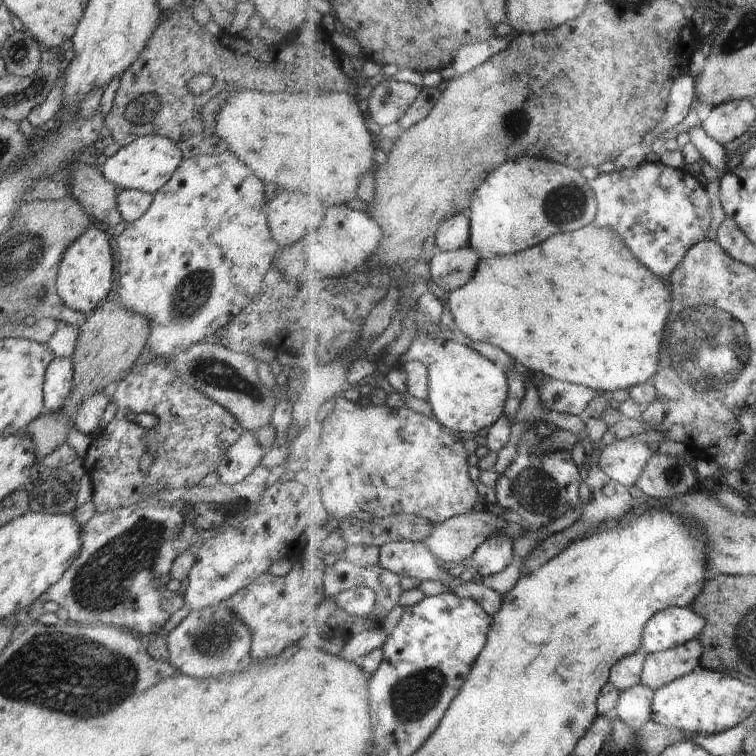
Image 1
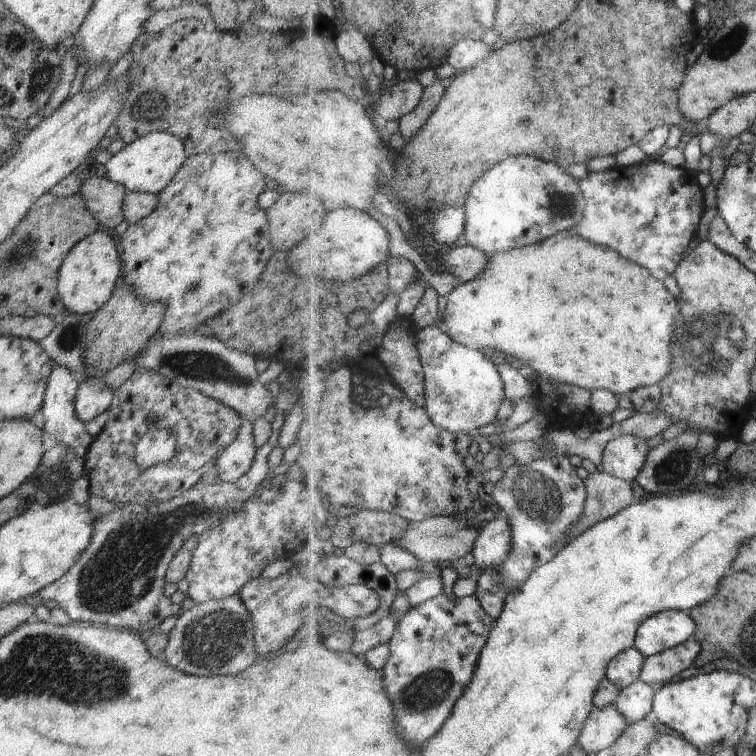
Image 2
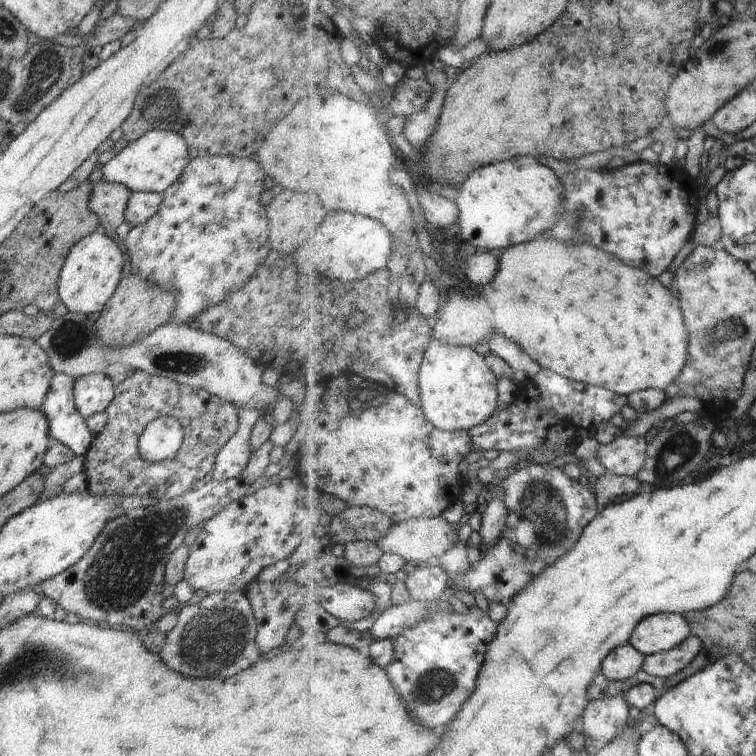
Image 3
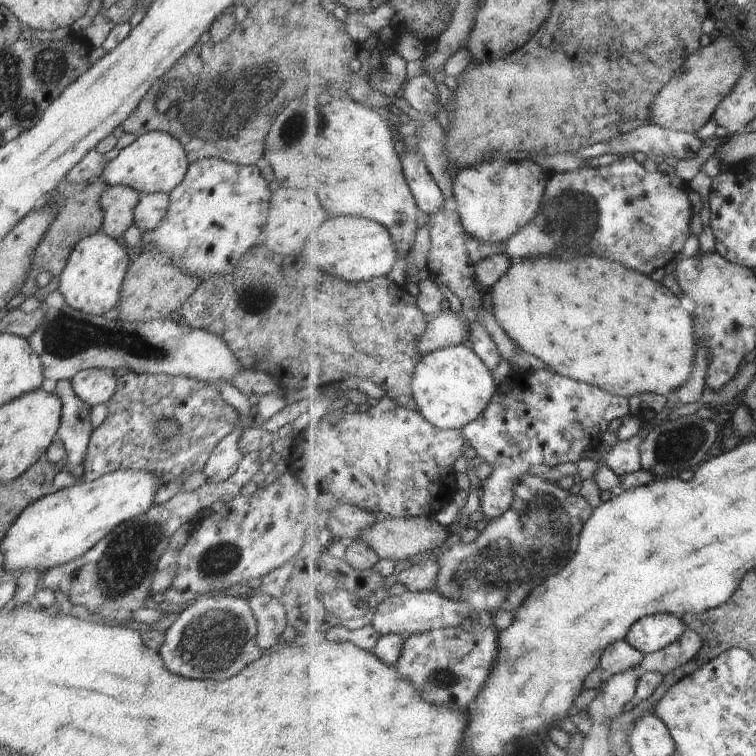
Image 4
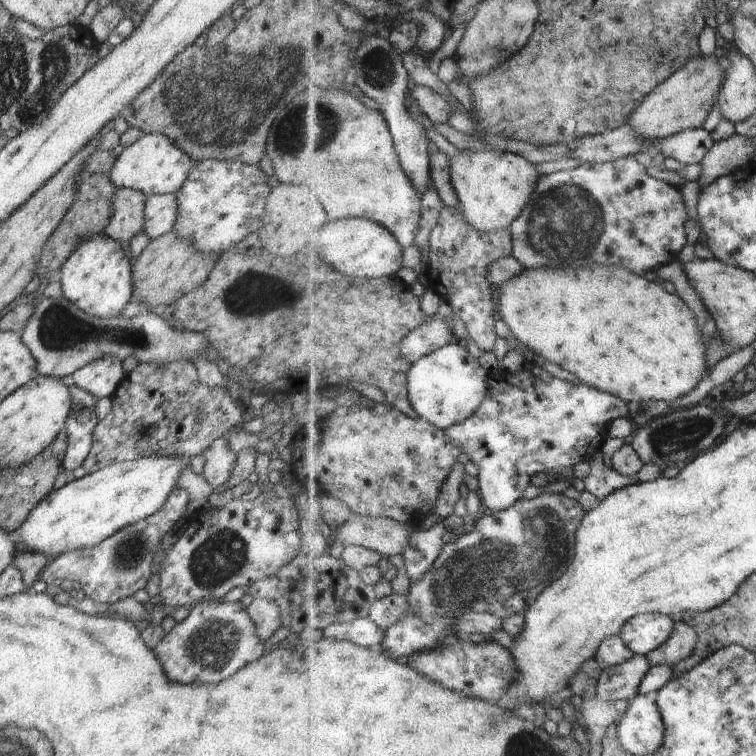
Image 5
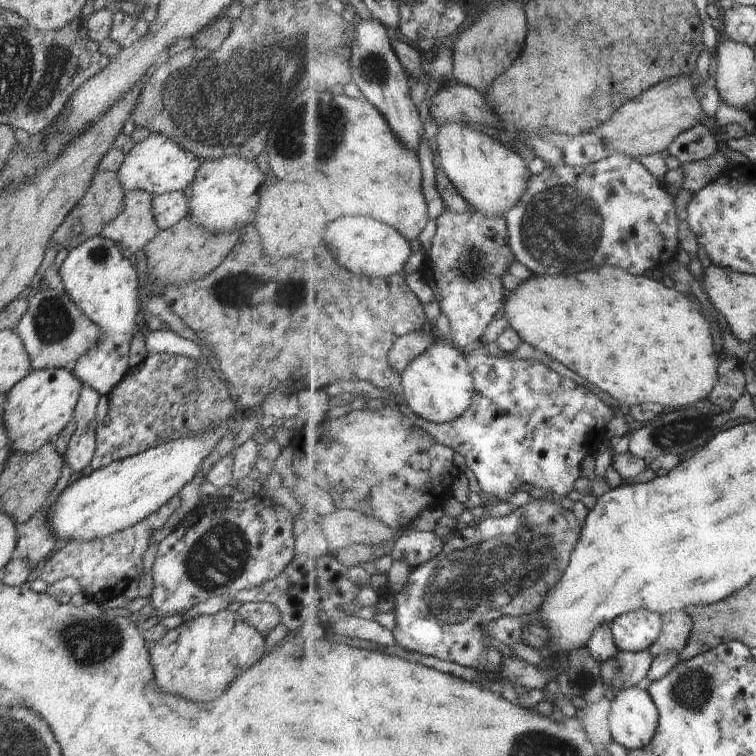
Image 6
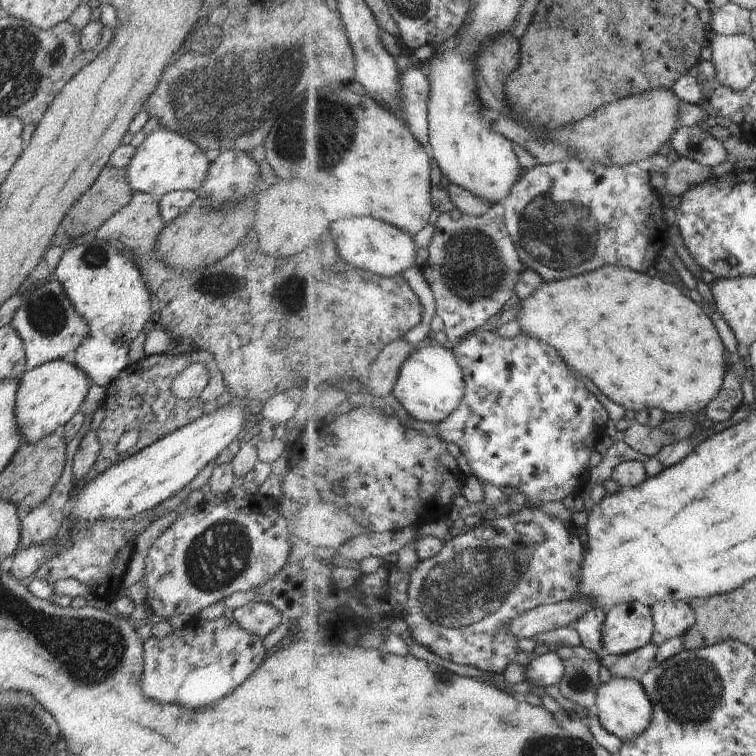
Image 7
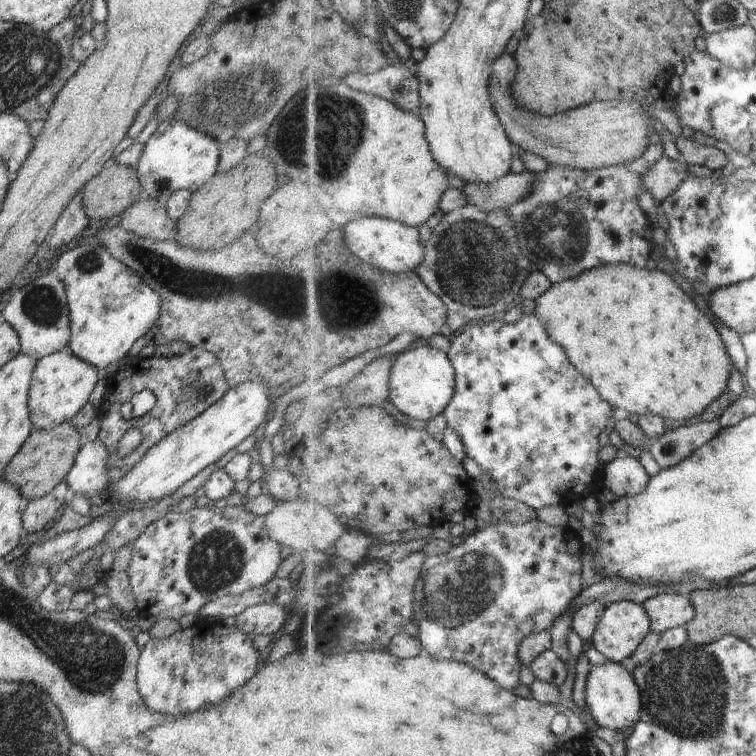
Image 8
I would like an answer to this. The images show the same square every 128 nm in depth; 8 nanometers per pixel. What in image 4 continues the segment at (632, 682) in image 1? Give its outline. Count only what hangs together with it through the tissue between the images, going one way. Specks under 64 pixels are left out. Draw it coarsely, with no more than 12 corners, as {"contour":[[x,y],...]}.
{"contour":[[627,640],[602,655],[609,676],[642,666],[645,654]]}

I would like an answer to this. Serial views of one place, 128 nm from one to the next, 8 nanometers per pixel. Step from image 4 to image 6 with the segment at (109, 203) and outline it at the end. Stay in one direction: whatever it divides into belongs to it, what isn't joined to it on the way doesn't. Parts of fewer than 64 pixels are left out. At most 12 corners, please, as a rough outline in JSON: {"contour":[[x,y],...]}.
{"contour":[[126,191],[124,211],[100,236],[144,252],[159,232],[153,198]]}

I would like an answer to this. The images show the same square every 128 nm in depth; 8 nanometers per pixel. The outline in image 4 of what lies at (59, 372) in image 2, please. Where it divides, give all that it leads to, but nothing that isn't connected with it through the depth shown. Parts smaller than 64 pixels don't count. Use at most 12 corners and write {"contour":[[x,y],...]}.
{"contour":[[71,380],[57,382],[62,412],[57,435],[69,466],[84,462],[91,410]]}

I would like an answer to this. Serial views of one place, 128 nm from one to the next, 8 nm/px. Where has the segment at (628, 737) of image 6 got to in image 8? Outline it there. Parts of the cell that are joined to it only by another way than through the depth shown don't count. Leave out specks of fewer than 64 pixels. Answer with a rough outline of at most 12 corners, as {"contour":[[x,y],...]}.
{"contour":[[622,663],[594,666],[587,706],[602,727],[636,727],[643,694]]}

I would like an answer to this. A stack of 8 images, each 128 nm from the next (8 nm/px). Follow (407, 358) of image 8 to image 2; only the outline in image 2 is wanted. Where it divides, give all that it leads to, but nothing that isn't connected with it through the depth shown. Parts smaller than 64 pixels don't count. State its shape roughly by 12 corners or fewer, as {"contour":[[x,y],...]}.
{"contour":[[438,326],[417,332],[427,410],[452,432],[496,424],[498,361]]}

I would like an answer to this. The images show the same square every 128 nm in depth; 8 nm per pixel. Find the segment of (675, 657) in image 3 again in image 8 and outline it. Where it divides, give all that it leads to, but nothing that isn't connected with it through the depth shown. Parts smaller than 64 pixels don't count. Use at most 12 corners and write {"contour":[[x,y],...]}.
{"contour":[[663,593],[644,606],[662,634],[698,617],[688,595]]}

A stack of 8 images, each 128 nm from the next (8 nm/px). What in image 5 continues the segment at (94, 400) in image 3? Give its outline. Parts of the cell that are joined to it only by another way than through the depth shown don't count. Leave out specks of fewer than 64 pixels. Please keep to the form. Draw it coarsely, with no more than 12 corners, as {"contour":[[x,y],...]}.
{"contour":[[113,355],[86,364],[71,376],[97,400],[112,397],[124,378]]}

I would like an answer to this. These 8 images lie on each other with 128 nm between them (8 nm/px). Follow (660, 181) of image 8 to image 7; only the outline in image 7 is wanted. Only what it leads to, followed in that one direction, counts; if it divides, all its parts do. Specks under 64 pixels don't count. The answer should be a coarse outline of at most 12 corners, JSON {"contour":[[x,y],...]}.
{"contour":[[680,157],[669,166],[666,190],[684,196],[708,182],[713,172]]}

